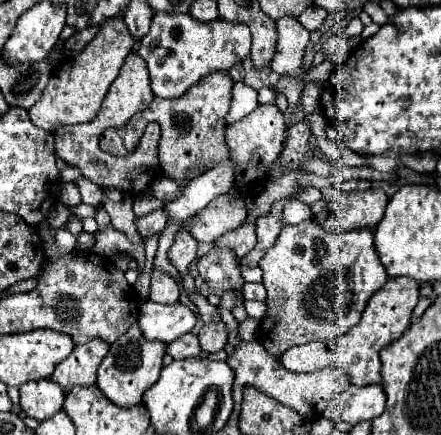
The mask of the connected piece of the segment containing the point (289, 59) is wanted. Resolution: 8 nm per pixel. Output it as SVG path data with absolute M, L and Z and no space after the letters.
M282 17L280 21L276 21L276 27L278 27L278 45L276 45L276 57L272 59L270 67L280 75L294 77L294 81L300 87L306 87L308 83L328 81L330 73L334 71L332 61L326 61L324 69L320 69L320 65L304 69L304 51L310 33L298 23L298 19Z

